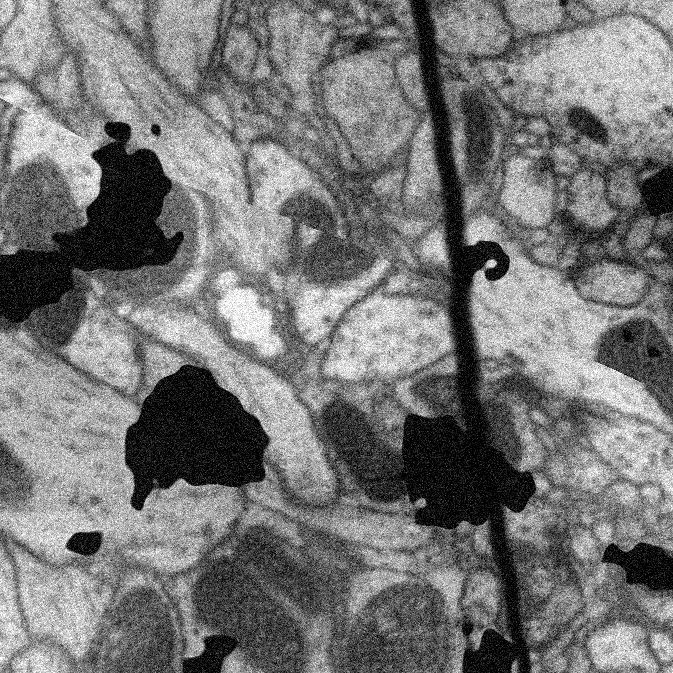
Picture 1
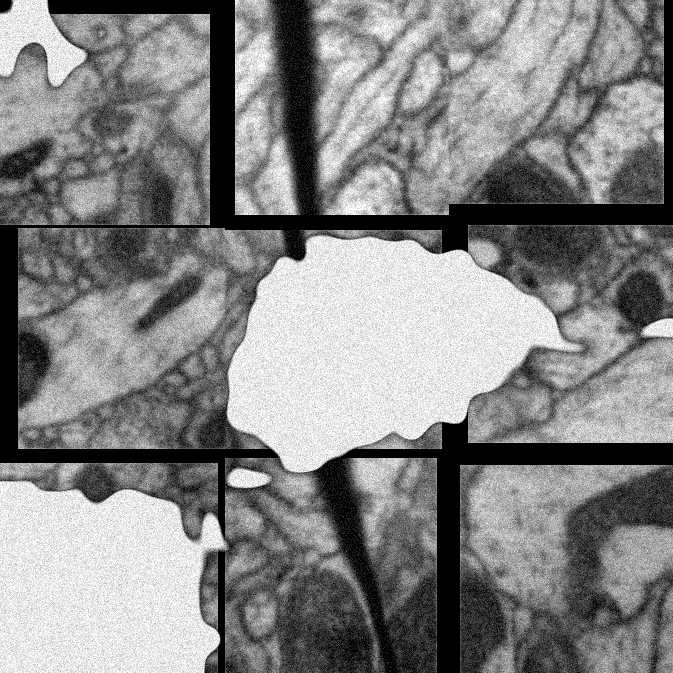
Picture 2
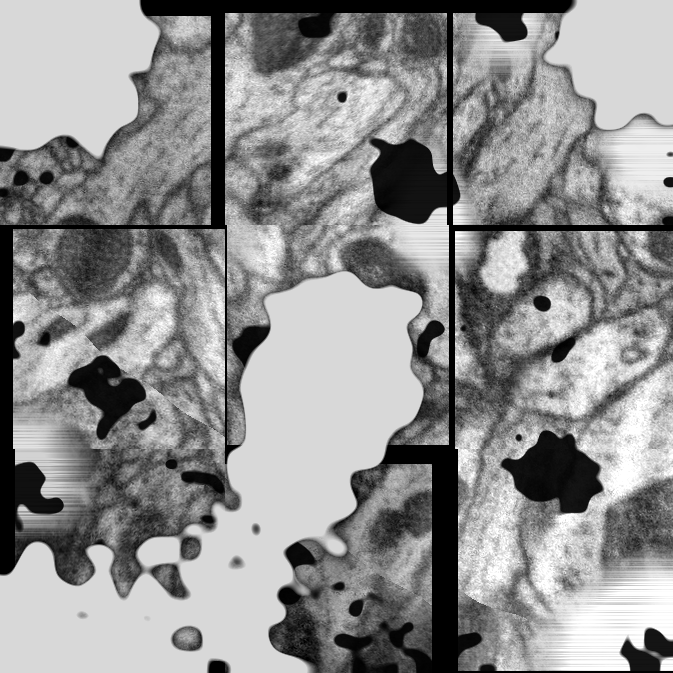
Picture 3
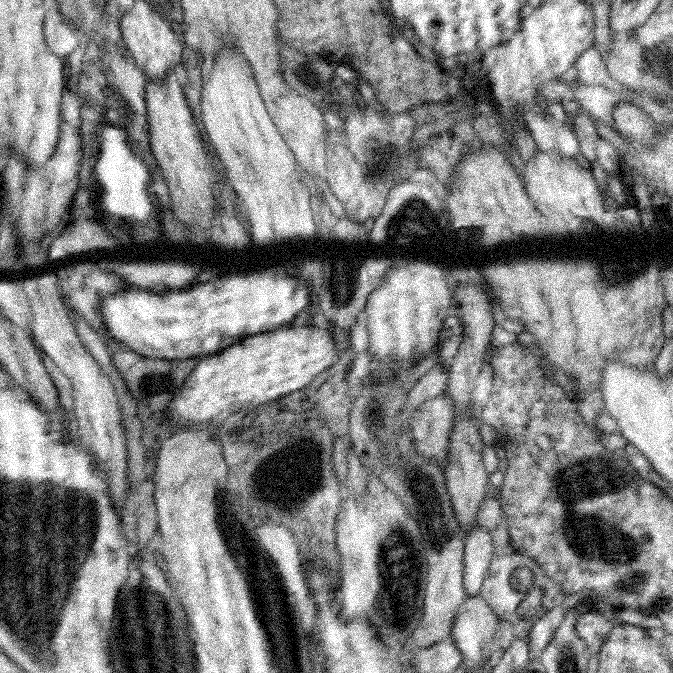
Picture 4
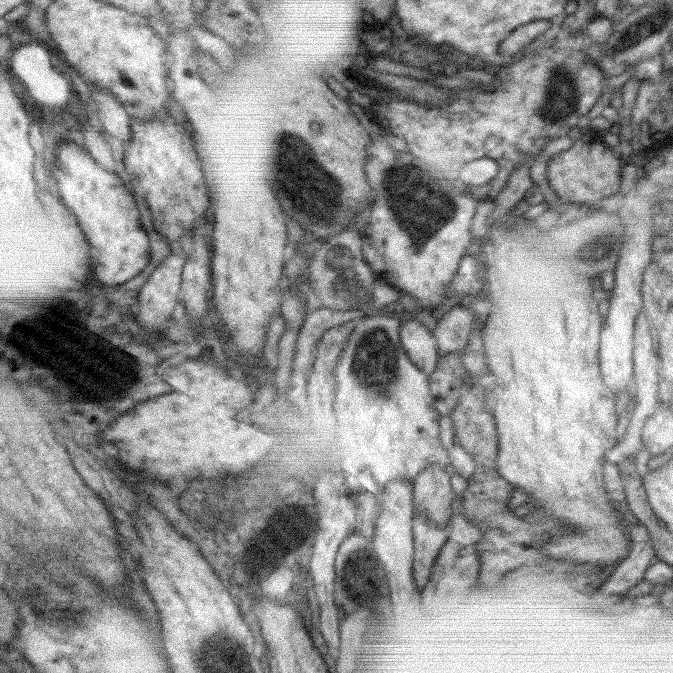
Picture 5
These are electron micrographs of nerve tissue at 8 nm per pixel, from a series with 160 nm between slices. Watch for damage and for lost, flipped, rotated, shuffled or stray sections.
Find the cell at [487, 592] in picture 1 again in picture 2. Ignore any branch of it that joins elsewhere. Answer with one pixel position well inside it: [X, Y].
[259, 615]

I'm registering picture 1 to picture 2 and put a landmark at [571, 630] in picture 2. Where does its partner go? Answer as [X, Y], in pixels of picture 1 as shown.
[116, 617]

